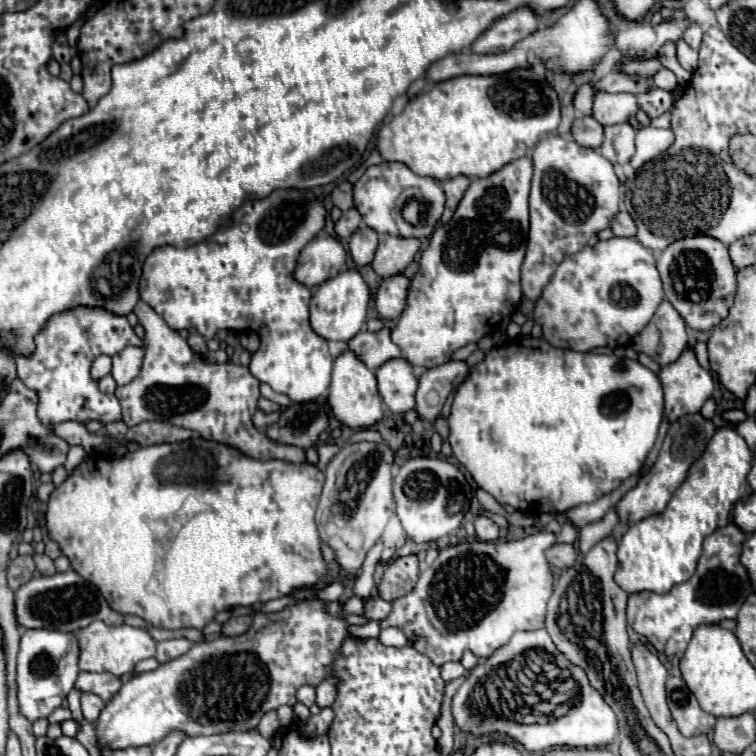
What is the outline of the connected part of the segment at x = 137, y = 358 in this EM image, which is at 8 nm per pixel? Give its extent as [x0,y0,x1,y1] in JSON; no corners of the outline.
[111,346,143,386]

